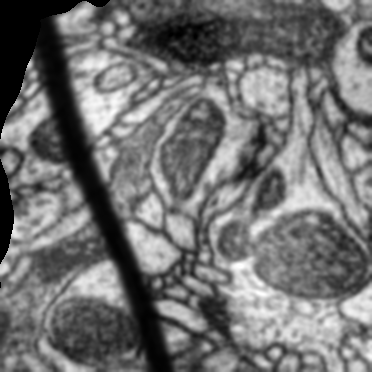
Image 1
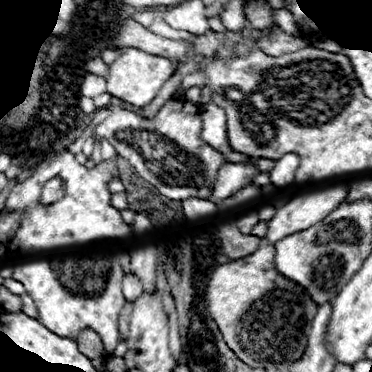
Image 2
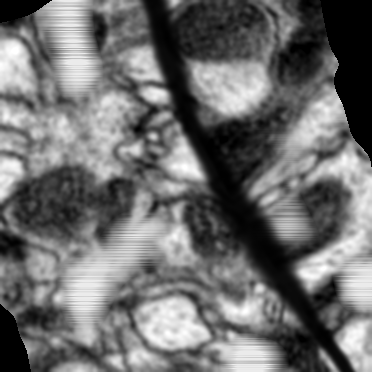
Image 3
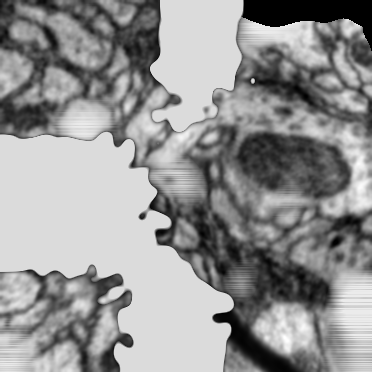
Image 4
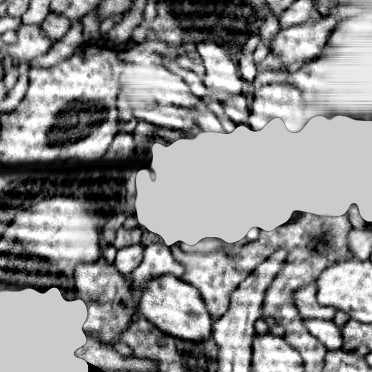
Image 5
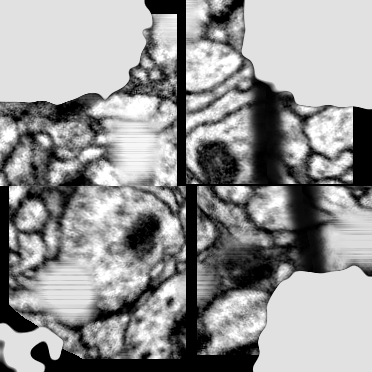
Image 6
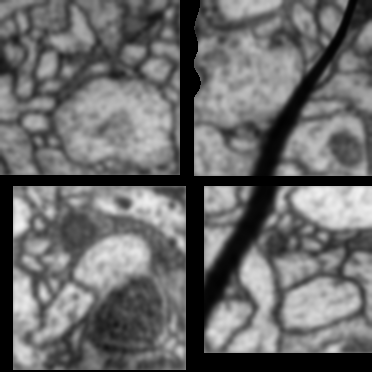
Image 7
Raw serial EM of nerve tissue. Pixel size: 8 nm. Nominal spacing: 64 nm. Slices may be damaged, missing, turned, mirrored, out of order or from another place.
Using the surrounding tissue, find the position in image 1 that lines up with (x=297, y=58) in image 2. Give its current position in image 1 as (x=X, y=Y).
(x=351, y=240)

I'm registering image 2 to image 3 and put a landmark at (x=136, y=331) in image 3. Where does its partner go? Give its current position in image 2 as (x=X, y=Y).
(x=150, y=53)

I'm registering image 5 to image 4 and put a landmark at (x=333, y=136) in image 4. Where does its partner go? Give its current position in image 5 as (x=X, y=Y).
(x=55, y=88)

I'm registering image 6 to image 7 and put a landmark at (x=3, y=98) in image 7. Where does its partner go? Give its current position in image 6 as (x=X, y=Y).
(x=158, y=175)

